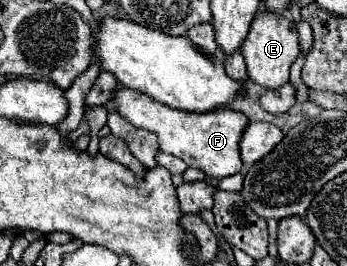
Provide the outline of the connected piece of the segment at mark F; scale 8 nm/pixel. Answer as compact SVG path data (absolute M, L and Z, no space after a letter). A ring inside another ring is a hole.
M126 87L116 91L114 103L116 103L116 111L122 117L126 117L132 125L140 129L156 133L160 147L164 147L164 153L182 159L188 167L202 169L208 177L216 177L216 179L224 179L228 175L242 171L238 143L248 125L248 117L244 113L228 107L216 109L214 113L182 113L180 109L170 109L168 105L162 105L160 101L146 97L144 93Z

